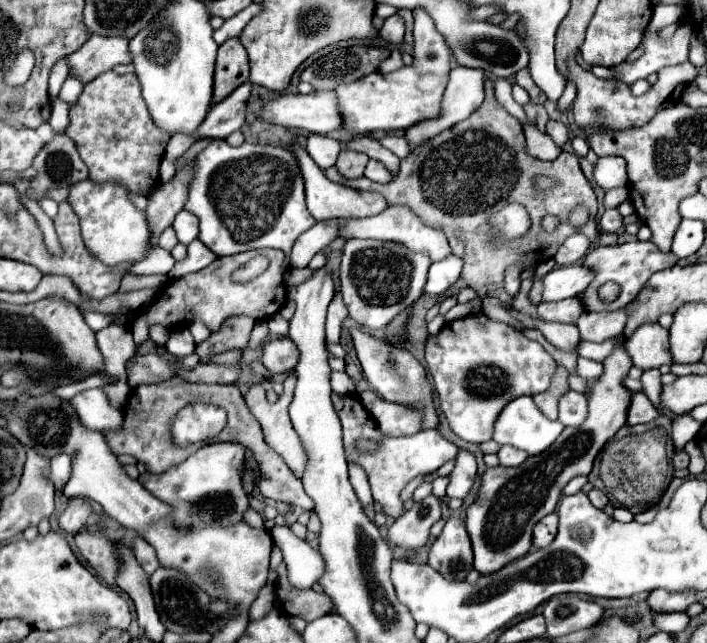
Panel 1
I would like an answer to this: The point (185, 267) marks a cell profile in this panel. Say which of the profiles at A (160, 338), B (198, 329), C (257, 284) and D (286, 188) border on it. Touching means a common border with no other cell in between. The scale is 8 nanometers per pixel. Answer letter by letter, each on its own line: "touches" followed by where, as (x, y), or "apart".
A: apart
B: apart
C: touches (195, 271)
D: touches (207, 247)

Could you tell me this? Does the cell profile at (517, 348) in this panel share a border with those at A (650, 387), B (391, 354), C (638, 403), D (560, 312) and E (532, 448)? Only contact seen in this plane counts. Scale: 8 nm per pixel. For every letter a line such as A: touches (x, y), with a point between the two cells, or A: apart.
A: apart
B: touches (429, 377)
C: apart
D: apart
E: touches (502, 409)

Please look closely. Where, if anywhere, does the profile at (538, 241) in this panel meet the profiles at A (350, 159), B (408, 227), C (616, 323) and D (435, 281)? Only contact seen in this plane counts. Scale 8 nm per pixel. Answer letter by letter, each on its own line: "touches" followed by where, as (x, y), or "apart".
A: touches (346, 177)
B: touches (425, 222)
C: apart
D: touches (462, 261)

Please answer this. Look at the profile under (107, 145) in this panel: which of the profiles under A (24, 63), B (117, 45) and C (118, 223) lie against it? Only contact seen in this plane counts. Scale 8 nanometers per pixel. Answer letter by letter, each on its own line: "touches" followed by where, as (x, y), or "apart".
A: apart
B: touches (98, 75)
C: touches (109, 182)

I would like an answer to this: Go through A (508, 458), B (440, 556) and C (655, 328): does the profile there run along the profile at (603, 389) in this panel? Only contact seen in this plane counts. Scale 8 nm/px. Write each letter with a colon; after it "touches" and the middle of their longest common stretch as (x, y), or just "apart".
A: touches (514, 467)
B: touches (470, 541)
C: touches (628, 353)

